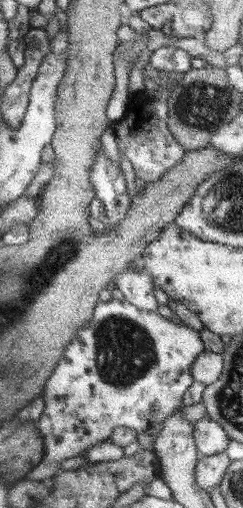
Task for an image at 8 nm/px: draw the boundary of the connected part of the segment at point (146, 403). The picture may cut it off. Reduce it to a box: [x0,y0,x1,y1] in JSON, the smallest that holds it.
[26,299,205,481]

